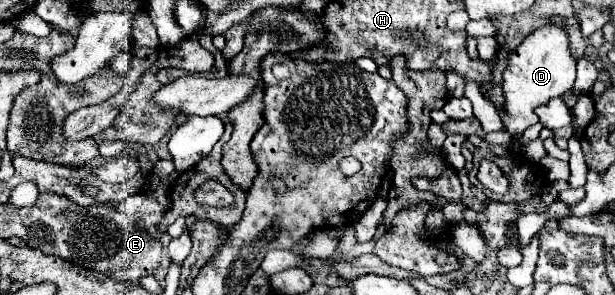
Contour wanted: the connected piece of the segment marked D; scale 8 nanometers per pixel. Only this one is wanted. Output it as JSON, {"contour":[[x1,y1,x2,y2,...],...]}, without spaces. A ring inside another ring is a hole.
{"contour":[[542,26,524,38,524,42,510,56,502,82,504,104,500,110,500,118,504,130,510,134,508,150,512,154,518,154,522,150,520,138,524,130,538,122,534,110,540,104,546,104,552,96,564,96,568,90,572,90,574,80,576,80,576,60,570,52,568,36,560,26]]}

